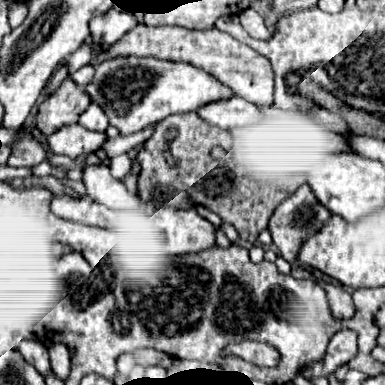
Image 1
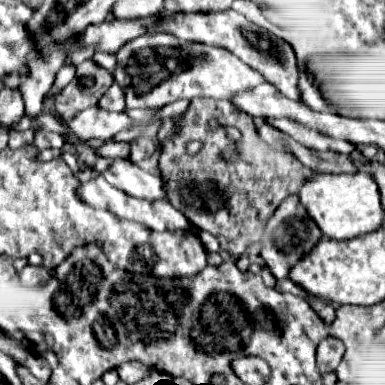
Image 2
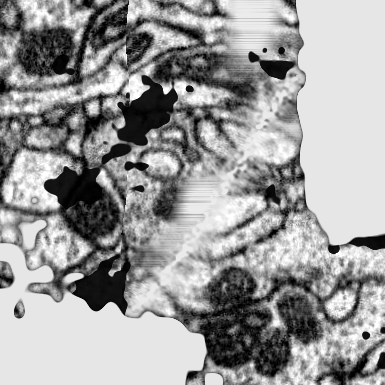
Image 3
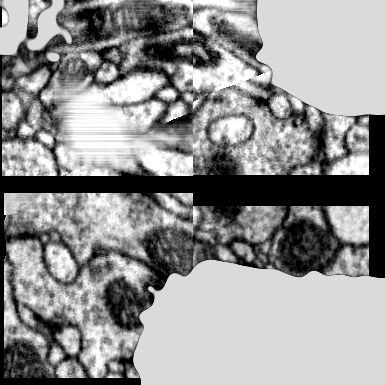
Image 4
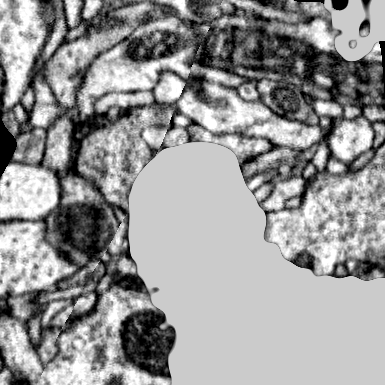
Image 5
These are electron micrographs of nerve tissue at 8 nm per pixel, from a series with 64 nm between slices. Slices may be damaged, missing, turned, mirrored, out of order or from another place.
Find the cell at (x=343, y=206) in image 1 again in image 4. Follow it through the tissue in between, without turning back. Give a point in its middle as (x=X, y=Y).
(x=361, y=214)

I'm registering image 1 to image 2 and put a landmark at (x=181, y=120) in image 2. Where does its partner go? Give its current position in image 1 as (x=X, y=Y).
(x=166, y=136)

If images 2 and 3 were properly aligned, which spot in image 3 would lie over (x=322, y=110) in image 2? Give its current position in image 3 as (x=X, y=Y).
(x=69, y=83)

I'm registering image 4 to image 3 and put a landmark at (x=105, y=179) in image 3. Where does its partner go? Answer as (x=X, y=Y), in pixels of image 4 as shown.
(x=287, y=211)

